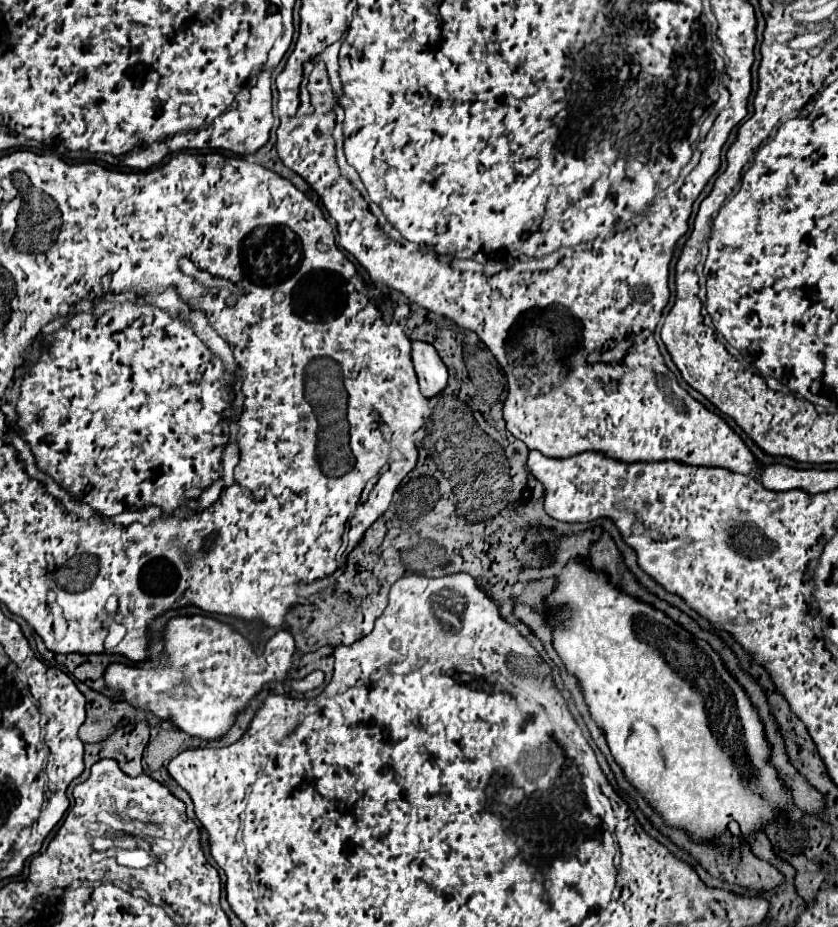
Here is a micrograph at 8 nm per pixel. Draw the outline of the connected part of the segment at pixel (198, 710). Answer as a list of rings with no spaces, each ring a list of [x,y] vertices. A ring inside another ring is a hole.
[[[175,617],[167,625],[165,635],[167,659],[165,667],[139,667],[113,663],[105,671],[105,683],[115,691],[123,691],[123,701],[133,707],[155,713],[161,719],[173,721],[179,729],[193,737],[213,741],[227,735],[235,717],[269,681],[291,683],[295,691],[309,691],[323,683],[323,673],[313,671],[301,681],[289,679],[295,641],[289,631],[279,631],[265,643],[265,649],[255,651],[243,635],[233,637],[233,629],[213,617]]]

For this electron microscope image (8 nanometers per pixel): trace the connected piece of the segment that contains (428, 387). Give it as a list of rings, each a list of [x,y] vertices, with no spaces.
[[[413,341],[411,345],[413,345],[413,365],[415,365],[421,393],[427,399],[431,399],[447,387],[447,377],[449,377],[447,367],[443,365],[433,345],[419,343],[419,341]]]

